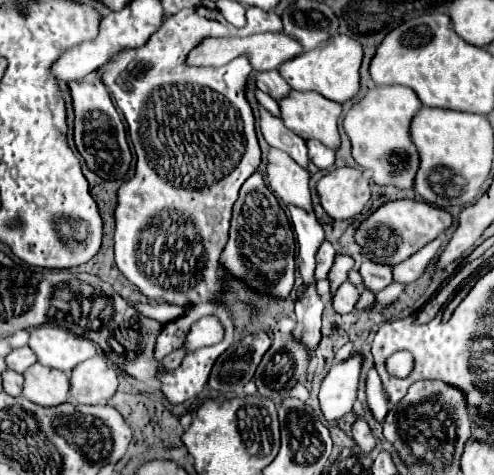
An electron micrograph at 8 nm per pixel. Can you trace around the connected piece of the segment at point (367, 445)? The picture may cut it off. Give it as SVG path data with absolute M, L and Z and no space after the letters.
M357 418L355 420L355 424L353 424L353 438L355 438L355 442L361 446L361 450L365 454L369 454L373 450L373 446L375 446L375 438L373 438L371 428L369 428L365 418Z

